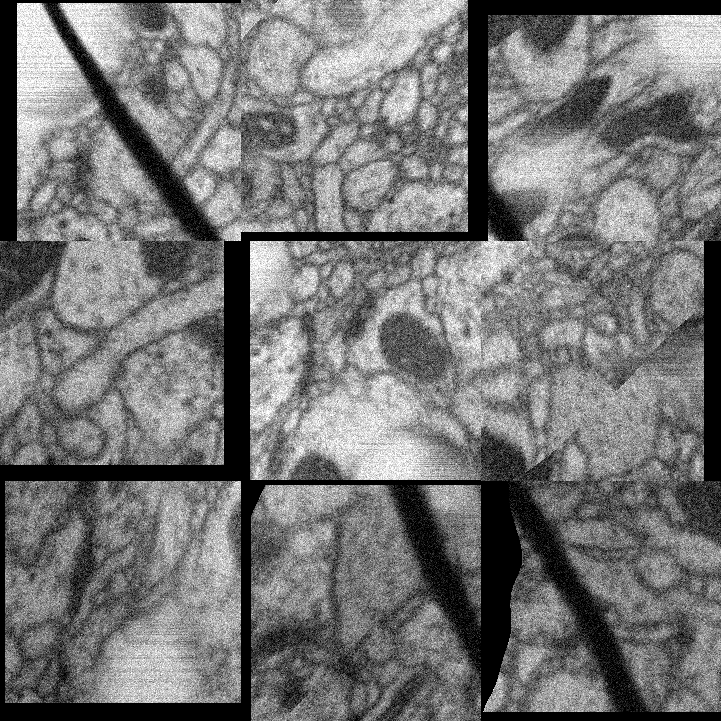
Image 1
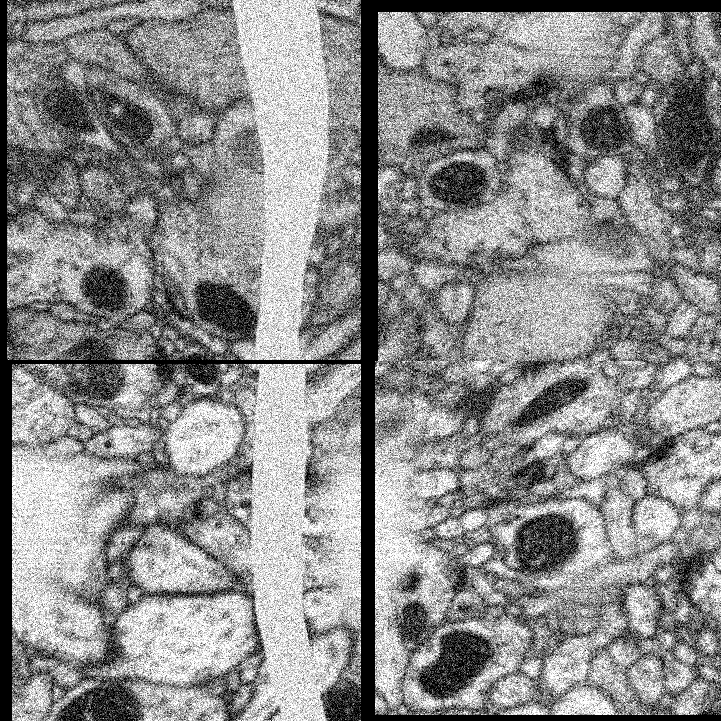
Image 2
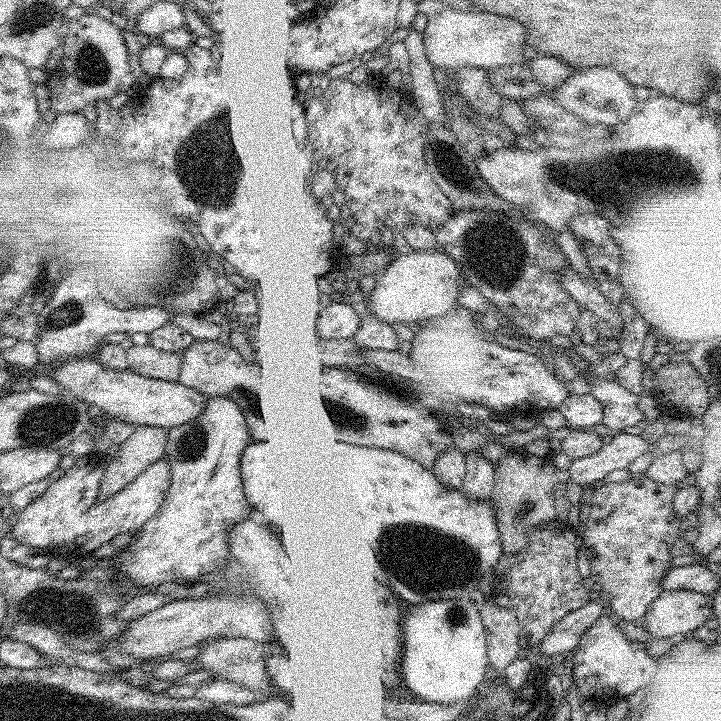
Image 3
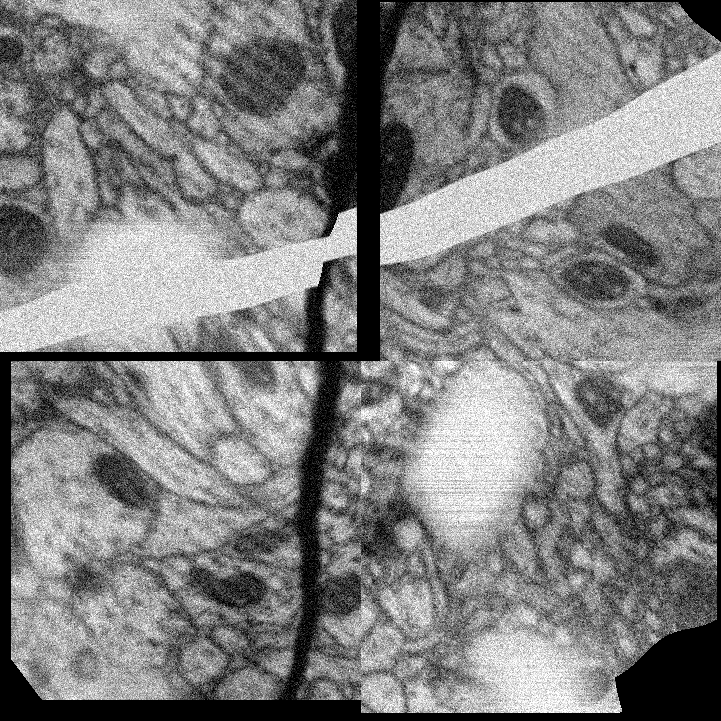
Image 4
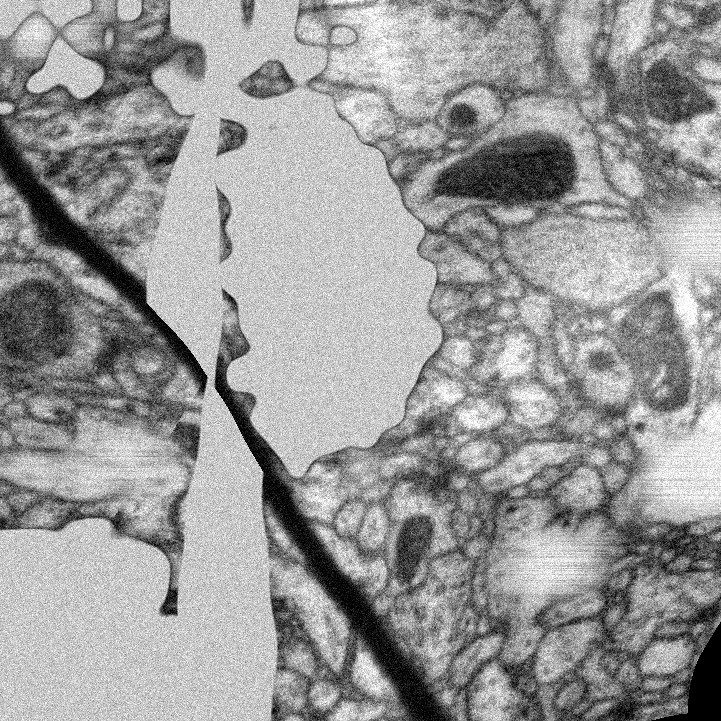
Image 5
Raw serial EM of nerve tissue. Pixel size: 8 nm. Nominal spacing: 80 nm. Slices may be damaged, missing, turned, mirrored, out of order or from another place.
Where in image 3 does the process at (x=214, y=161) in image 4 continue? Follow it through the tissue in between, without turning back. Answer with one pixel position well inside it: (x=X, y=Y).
(x=338, y=323)

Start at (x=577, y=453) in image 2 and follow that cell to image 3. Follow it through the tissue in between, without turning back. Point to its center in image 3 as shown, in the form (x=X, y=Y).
(x=616, y=456)

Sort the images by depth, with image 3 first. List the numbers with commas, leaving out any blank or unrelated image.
3, 5, 1, 4, 2

